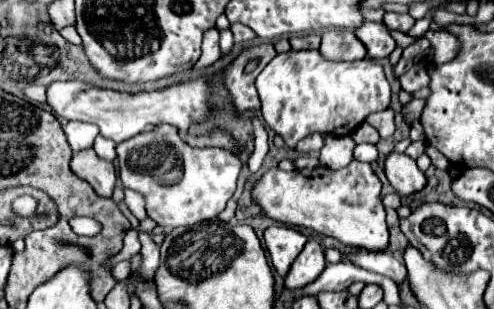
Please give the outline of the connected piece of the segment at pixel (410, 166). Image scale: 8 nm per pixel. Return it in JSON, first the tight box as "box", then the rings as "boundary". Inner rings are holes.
{"box":[384,153,426,195],"boundary":[[[388,153],[384,161],[384,173],[394,191],[400,195],[410,195],[426,185],[426,177],[416,167],[416,161],[404,153]]]}

